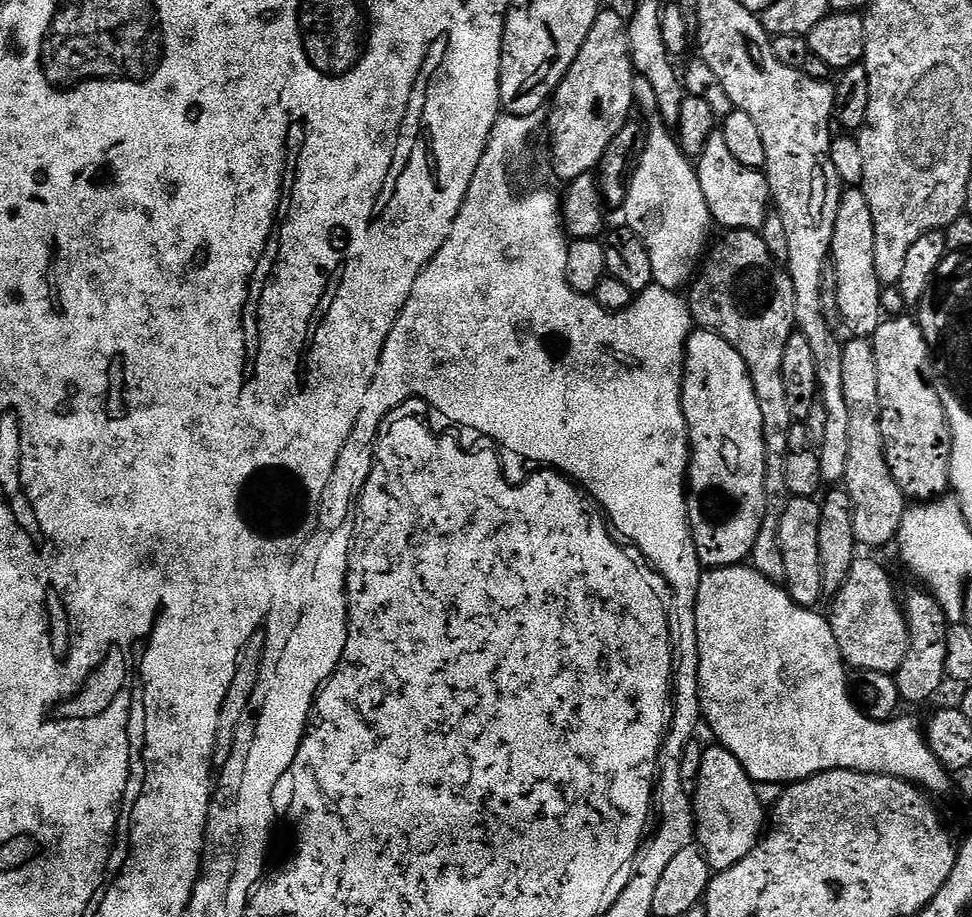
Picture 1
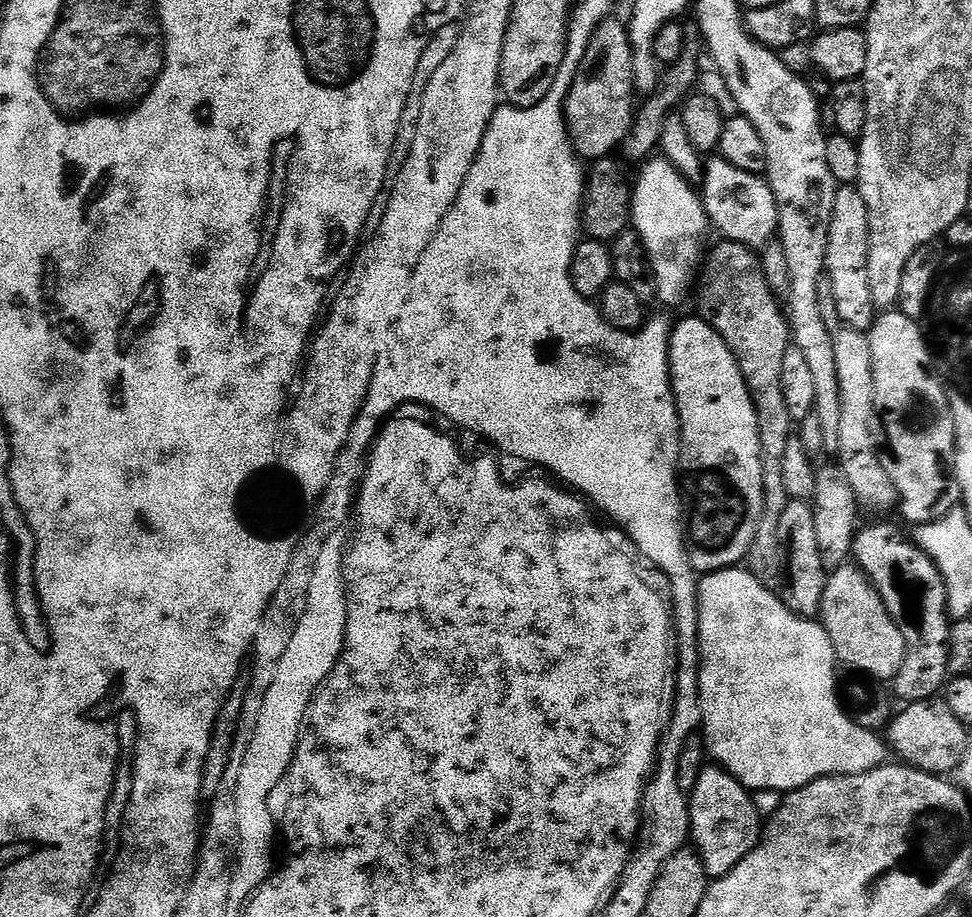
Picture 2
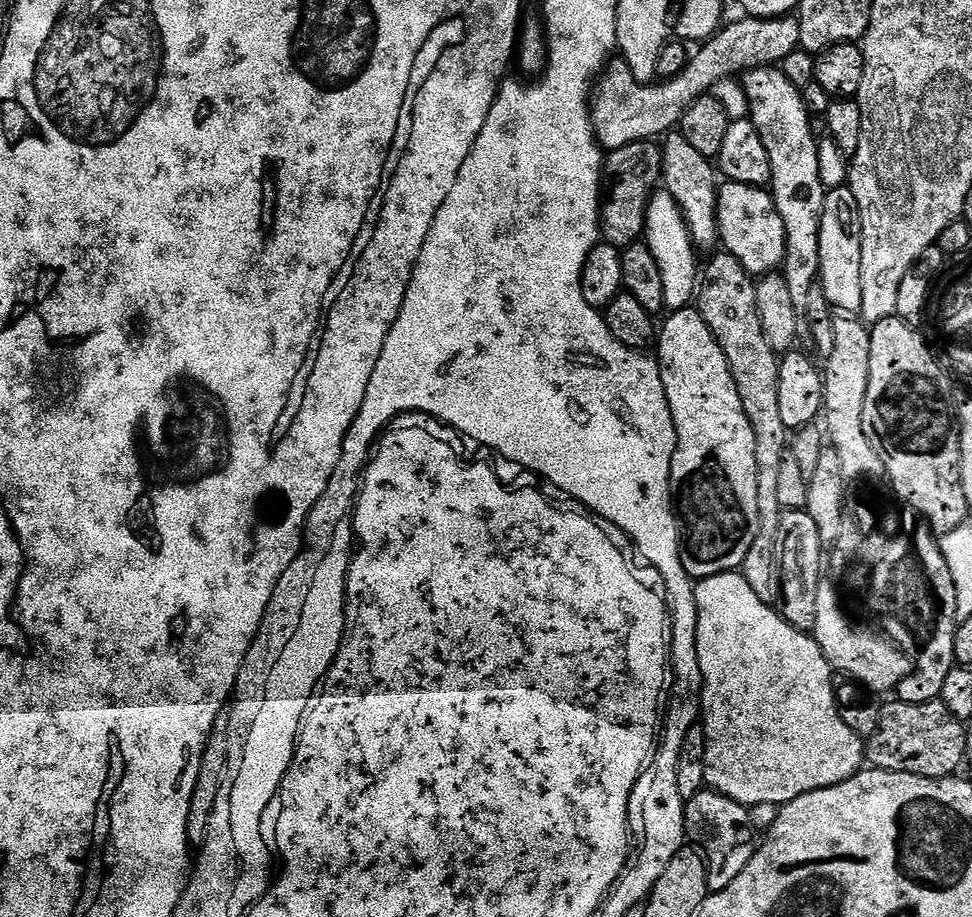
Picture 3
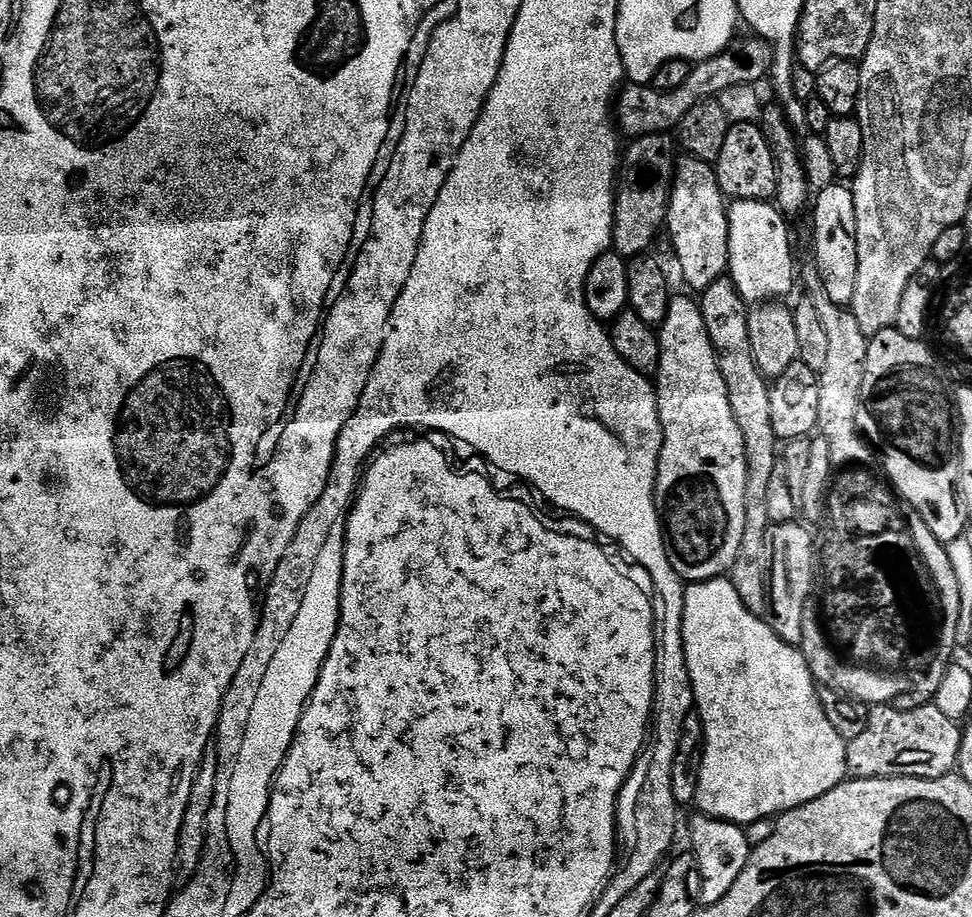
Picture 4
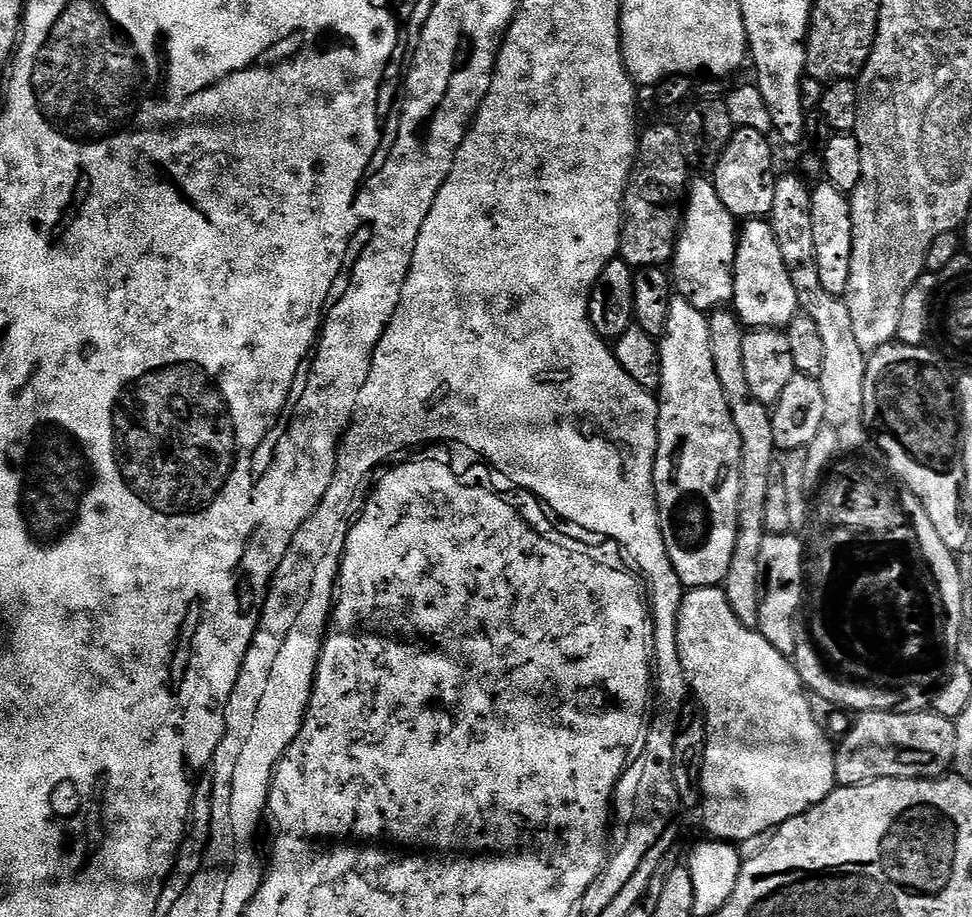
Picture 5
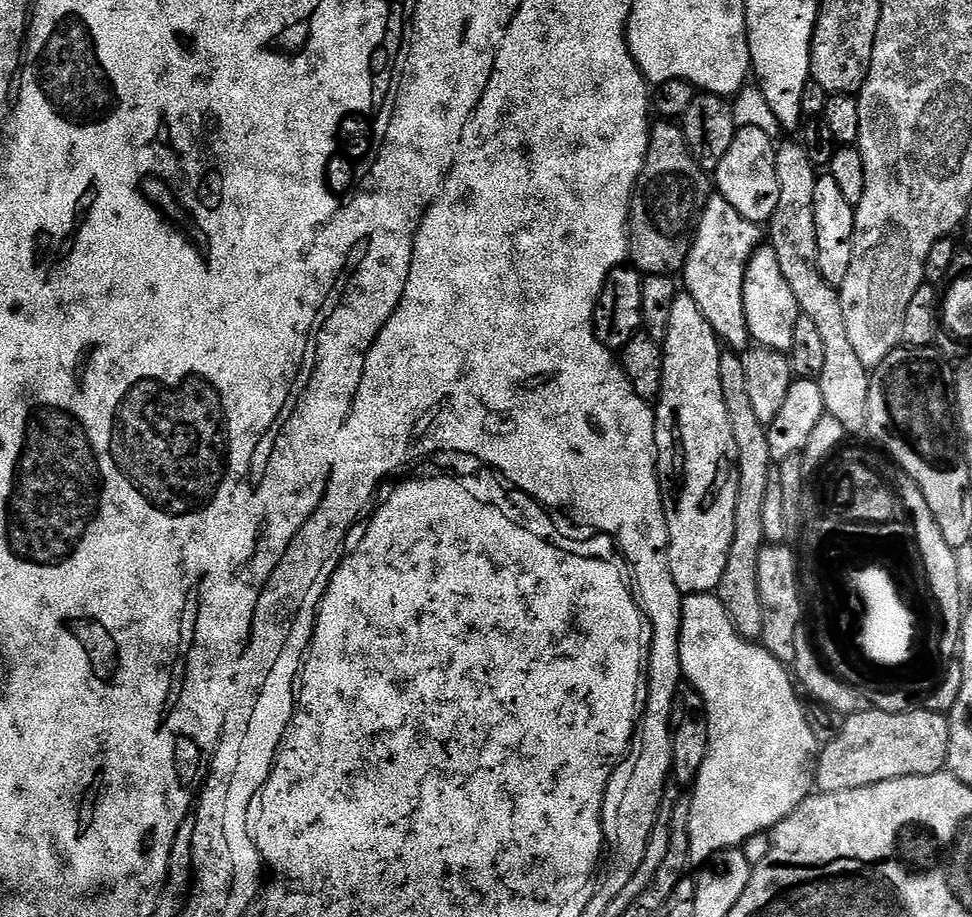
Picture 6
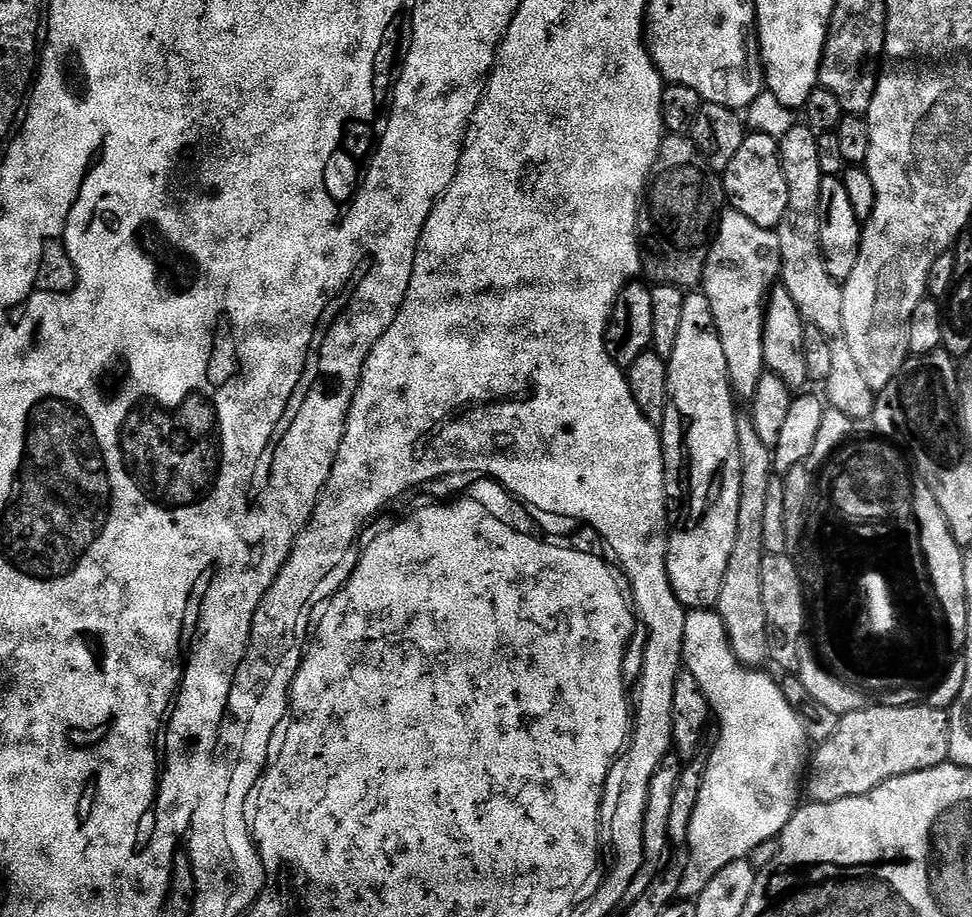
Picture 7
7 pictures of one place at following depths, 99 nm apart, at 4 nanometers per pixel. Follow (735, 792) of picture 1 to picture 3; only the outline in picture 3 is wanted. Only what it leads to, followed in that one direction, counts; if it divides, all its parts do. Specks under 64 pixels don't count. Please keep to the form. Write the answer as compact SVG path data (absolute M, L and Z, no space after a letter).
M711 790L694 794L694 798L685 803L684 834L704 857L704 863L708 866L708 886L713 893L719 894L728 888L730 882L734 882L738 874L742 874L746 866L752 863L752 820L748 812L745 805Z

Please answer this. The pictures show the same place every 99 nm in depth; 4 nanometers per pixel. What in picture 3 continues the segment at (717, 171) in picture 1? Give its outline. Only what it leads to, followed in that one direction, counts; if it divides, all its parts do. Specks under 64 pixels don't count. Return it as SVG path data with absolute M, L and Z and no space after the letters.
M724 182L716 194L716 217L720 227L719 243L753 278L779 269L786 254L786 226L772 201L771 191Z

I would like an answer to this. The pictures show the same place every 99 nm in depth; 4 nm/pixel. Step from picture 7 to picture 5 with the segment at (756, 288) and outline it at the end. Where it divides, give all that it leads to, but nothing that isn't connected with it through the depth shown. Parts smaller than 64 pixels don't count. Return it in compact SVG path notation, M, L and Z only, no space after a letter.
M693 179L688 185L688 194L684 206L684 218L680 225L680 234L676 242L676 253L670 261L670 275L674 292L679 299L690 302L699 312L705 314L713 310L723 309L732 304L734 294L734 262L736 261L736 241L738 239L738 221L735 216L722 206L722 198L718 198L718 190L711 179Z

